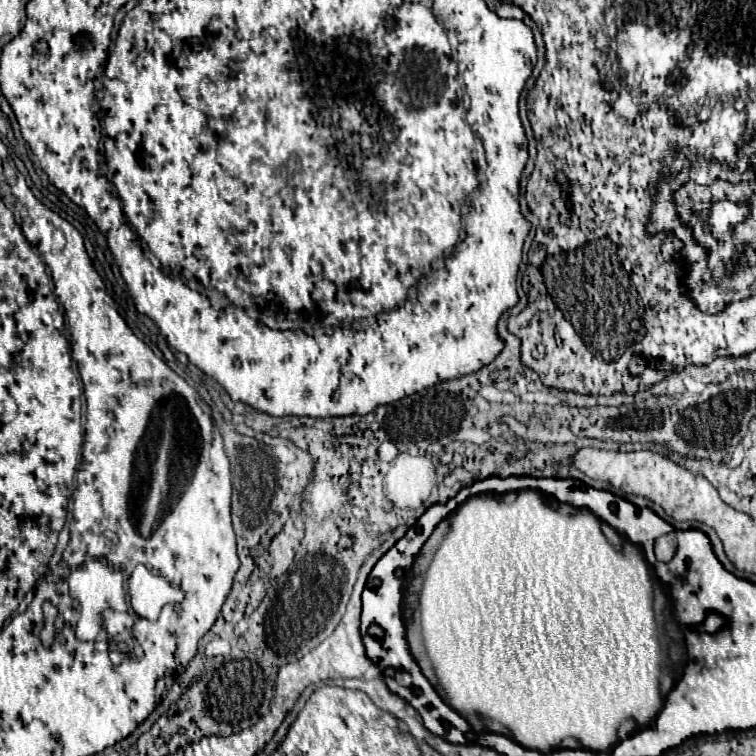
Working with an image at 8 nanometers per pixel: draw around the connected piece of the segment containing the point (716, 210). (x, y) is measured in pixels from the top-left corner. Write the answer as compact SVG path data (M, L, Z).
M727 198L713 200L709 206L707 228L719 244L725 244L727 240L733 238L733 226L745 222L749 214L751 214L751 208L747 202L733 202Z

